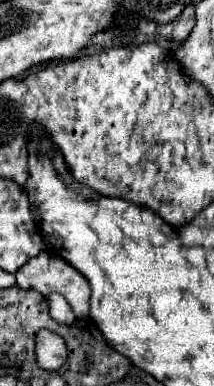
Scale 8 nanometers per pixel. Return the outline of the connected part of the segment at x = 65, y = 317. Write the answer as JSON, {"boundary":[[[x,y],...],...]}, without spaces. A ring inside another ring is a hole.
{"boundary":[[[52,293],[46,299],[48,299],[48,305],[50,305],[52,319],[56,319],[58,323],[66,323],[66,325],[70,325],[76,319],[72,307],[68,305],[68,301],[60,293]]]}

